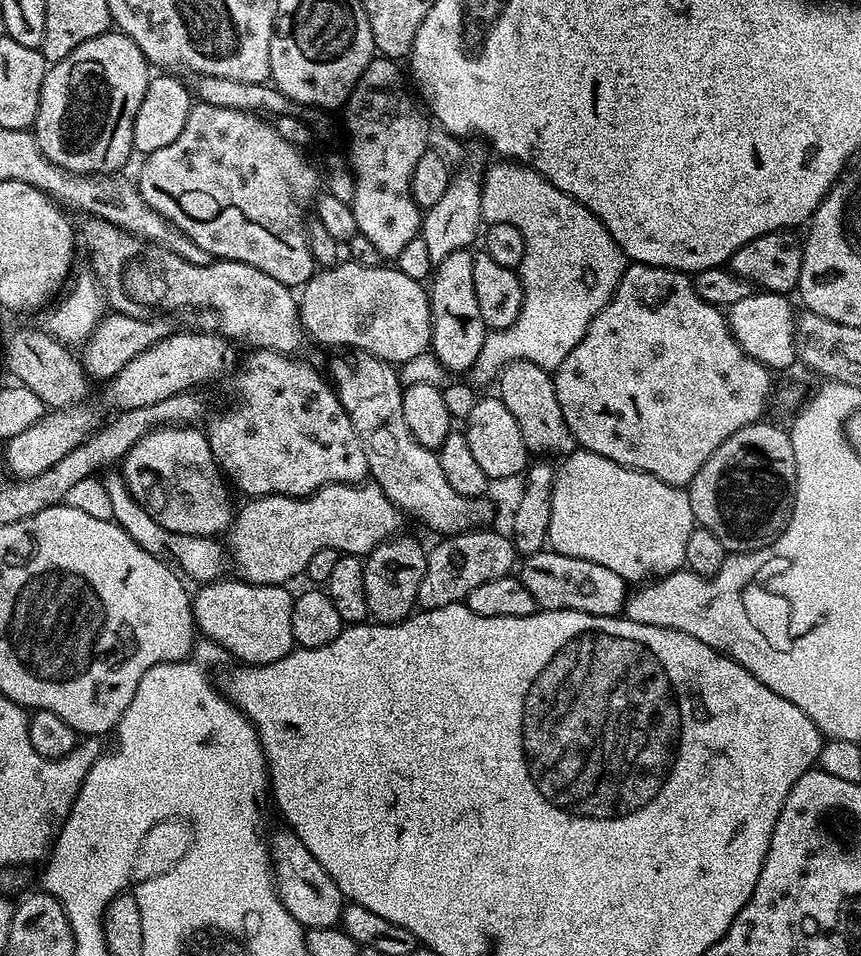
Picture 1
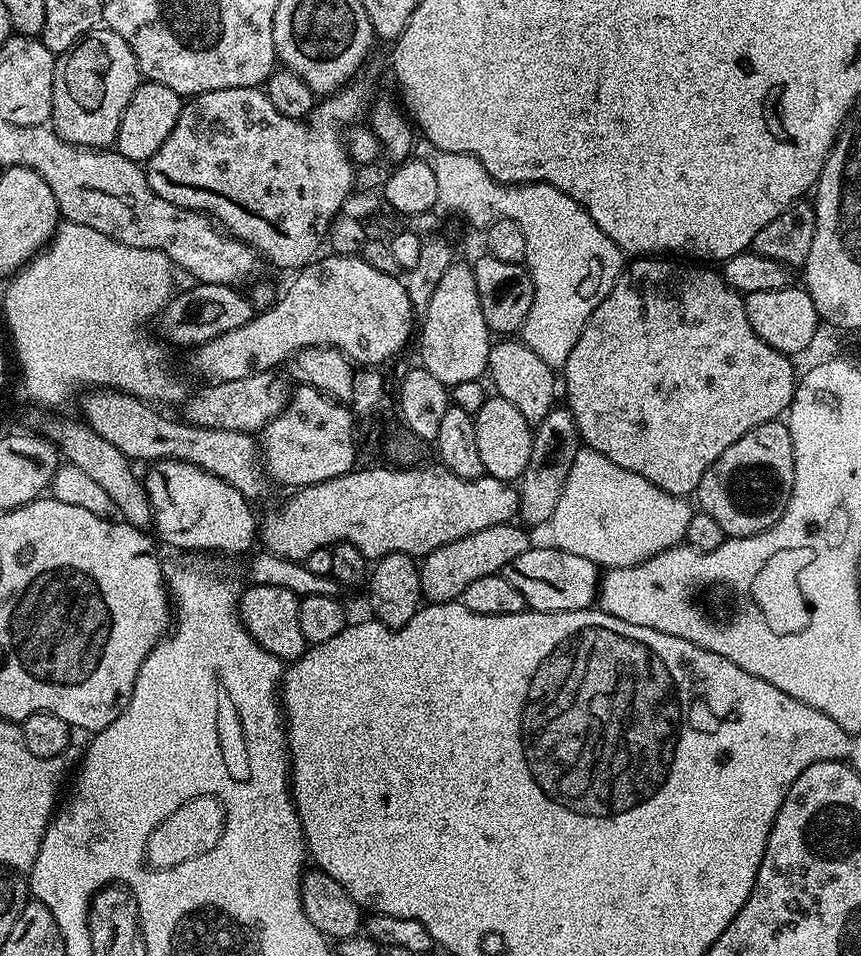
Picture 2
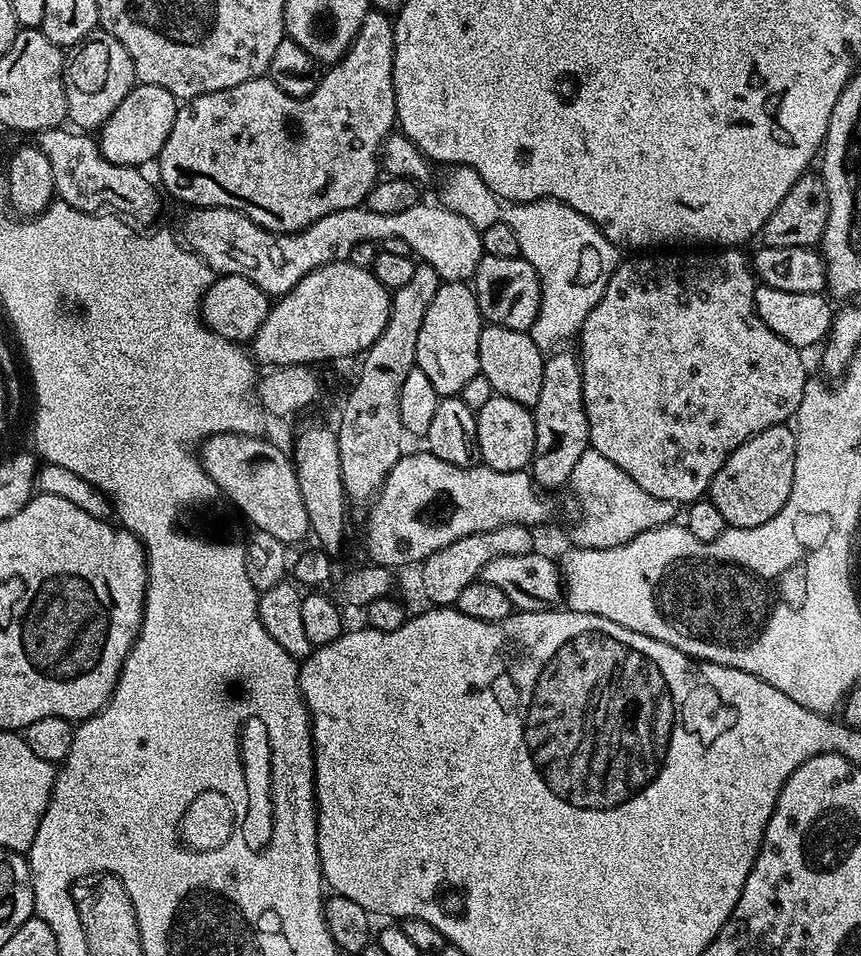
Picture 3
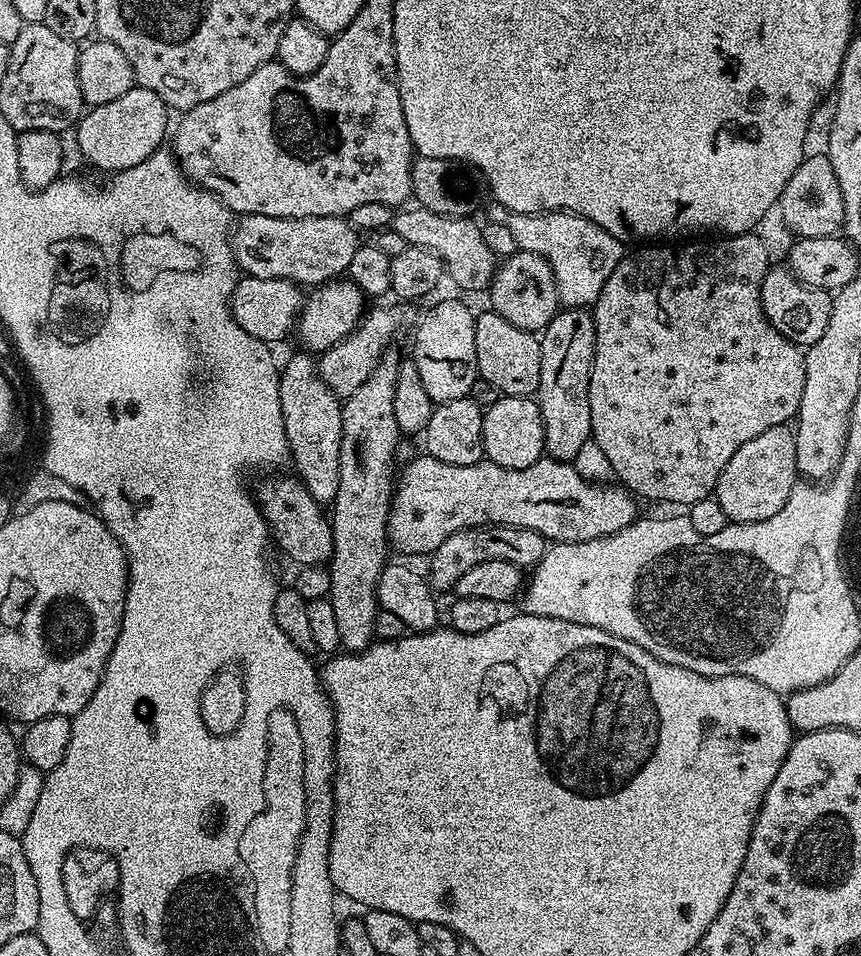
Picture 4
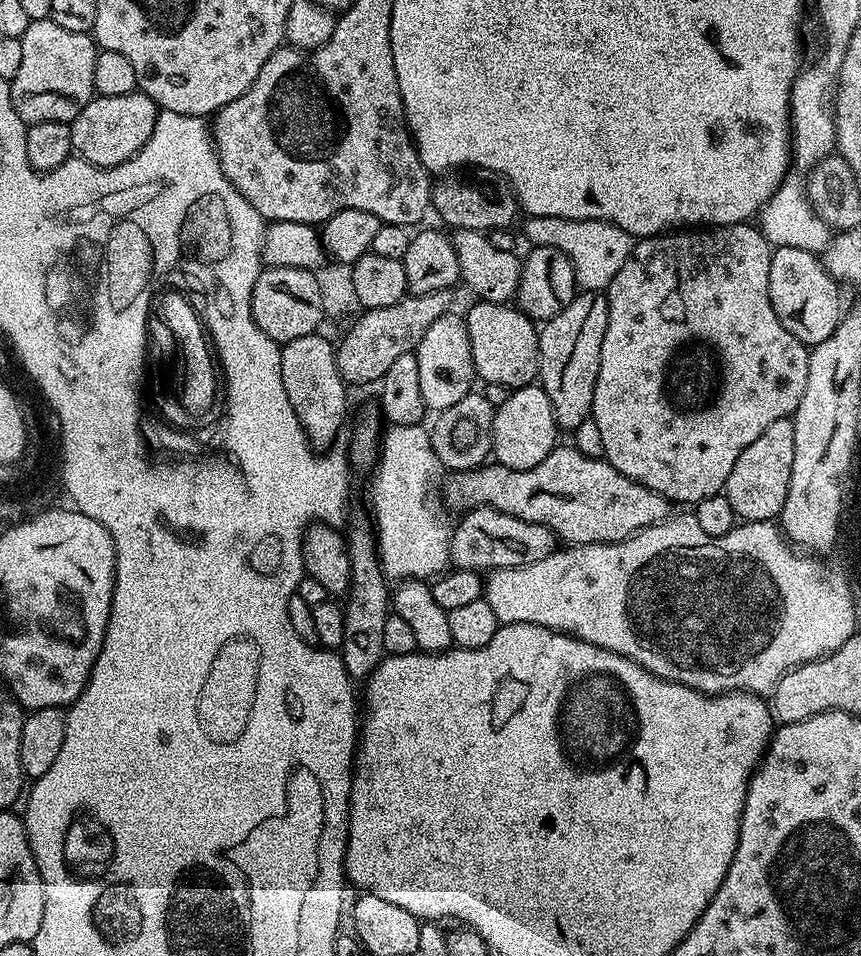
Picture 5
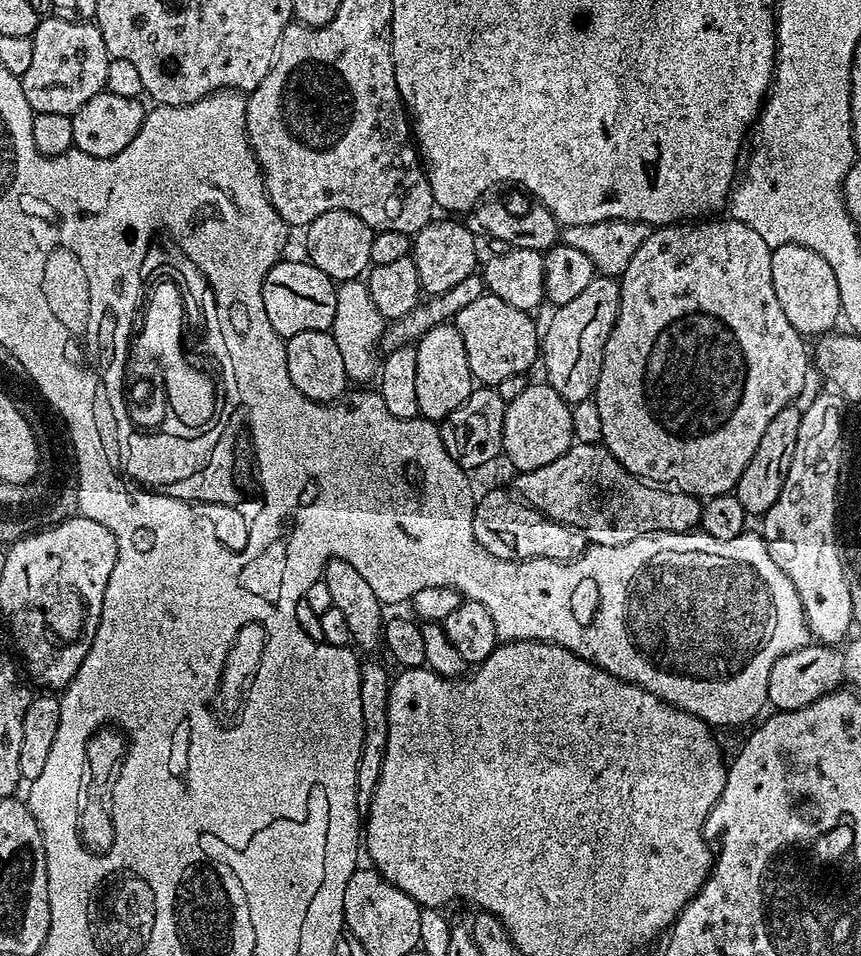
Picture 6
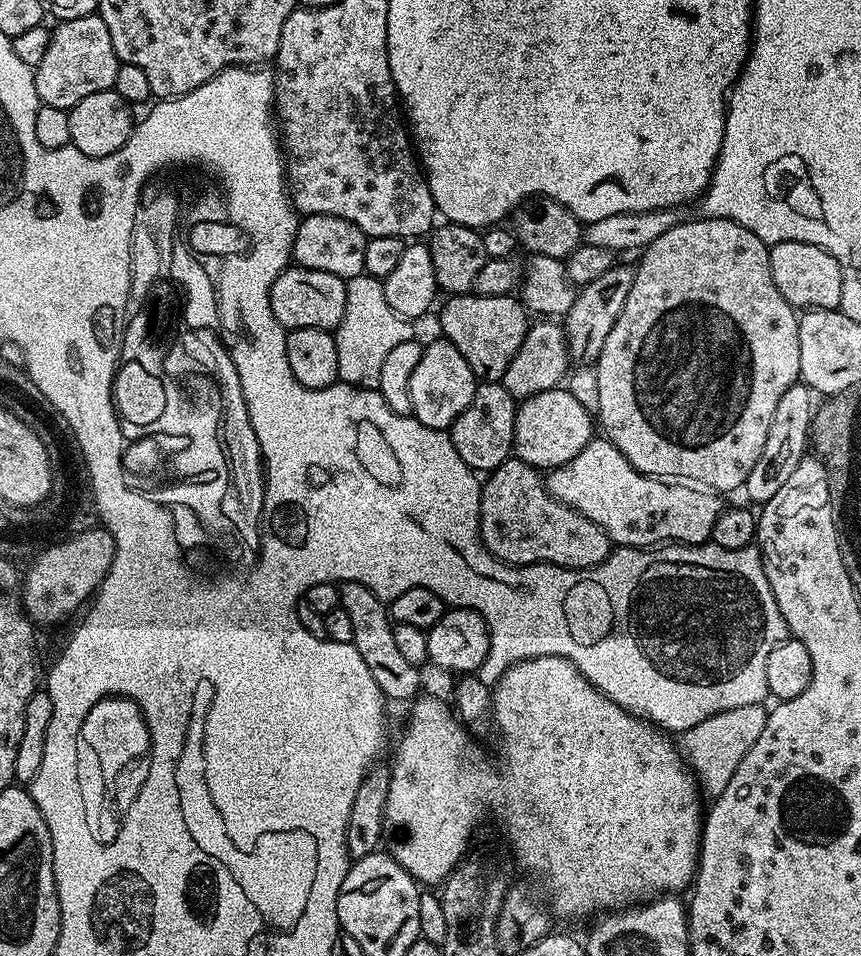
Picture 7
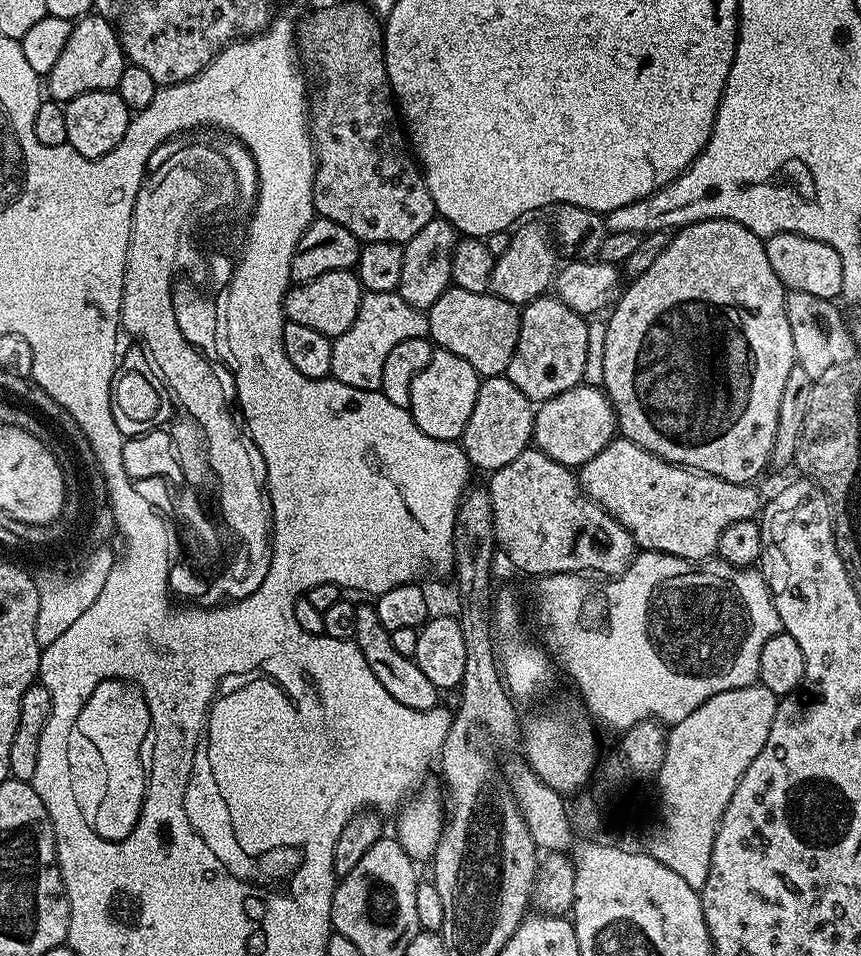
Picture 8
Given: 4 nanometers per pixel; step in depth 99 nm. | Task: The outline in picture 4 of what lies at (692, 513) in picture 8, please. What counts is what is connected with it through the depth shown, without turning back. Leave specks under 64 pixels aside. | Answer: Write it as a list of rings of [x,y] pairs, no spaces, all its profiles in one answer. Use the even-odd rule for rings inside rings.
[[[420,454],[417,460],[412,461],[404,468],[404,474],[399,475],[398,483],[395,485],[392,493],[392,509],[388,512],[388,539],[390,548],[393,553],[401,552],[404,556],[421,556],[427,557],[438,546],[442,546],[442,542],[446,542],[446,538],[450,538],[450,534],[458,534],[464,528],[483,528],[485,526],[503,526],[506,528],[525,528],[526,530],[534,530],[538,534],[542,534],[545,541],[555,542],[558,544],[577,544],[578,542],[590,542],[598,538],[606,538],[612,536],[615,532],[622,531],[626,526],[630,526],[638,519],[636,512],[637,497],[633,496],[627,488],[623,486],[615,486],[616,488],[608,488],[607,483],[593,482],[582,478],[582,474],[578,474],[575,463],[566,460],[554,460],[551,458],[541,458],[538,462],[534,462],[534,466],[526,466],[522,470],[510,470],[503,468],[497,464],[481,462],[471,464],[470,466],[454,466],[450,462],[438,462],[438,458],[427,454]]]

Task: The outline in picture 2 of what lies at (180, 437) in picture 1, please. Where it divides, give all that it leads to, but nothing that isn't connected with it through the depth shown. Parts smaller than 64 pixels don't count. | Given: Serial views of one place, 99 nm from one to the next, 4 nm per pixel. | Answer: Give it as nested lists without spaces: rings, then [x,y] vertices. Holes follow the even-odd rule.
[[[159,460],[144,485],[153,514],[153,527],[161,533],[161,540],[180,550],[214,550],[236,554],[255,543],[258,518],[251,501],[224,479],[181,460]]]

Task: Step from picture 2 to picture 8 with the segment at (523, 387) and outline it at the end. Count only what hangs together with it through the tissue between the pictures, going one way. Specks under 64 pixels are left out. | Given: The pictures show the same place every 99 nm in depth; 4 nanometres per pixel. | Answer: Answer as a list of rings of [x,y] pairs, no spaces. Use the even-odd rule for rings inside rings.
[[[450,286],[440,295],[438,302],[434,302],[434,306],[430,306],[426,311],[428,336],[436,348],[444,348],[450,354],[458,354],[458,358],[466,358],[466,362],[470,362],[470,366],[474,366],[474,370],[479,372],[481,377],[502,376],[507,373],[514,346],[518,346],[521,309],[517,305],[488,292],[471,292]]]

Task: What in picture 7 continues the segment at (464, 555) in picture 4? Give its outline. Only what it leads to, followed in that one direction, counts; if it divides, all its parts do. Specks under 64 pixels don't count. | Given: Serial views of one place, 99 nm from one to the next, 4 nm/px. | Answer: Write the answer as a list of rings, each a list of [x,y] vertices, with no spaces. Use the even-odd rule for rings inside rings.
[[[515,458],[504,460],[483,481],[480,538],[496,559],[513,566],[557,564],[559,568],[592,568],[614,548],[608,535],[590,518],[552,497],[545,477],[537,469]]]

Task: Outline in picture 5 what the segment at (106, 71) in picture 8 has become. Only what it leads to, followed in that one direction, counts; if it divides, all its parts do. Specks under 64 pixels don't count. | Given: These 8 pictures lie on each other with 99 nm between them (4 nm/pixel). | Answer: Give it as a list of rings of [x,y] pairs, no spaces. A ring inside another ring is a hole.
[[[50,18],[29,20],[20,36],[22,63],[18,74],[10,82],[14,110],[24,119],[25,125],[38,122],[71,124],[78,114],[97,95],[94,86],[94,66],[98,45],[87,32],[75,32],[58,26]]]

